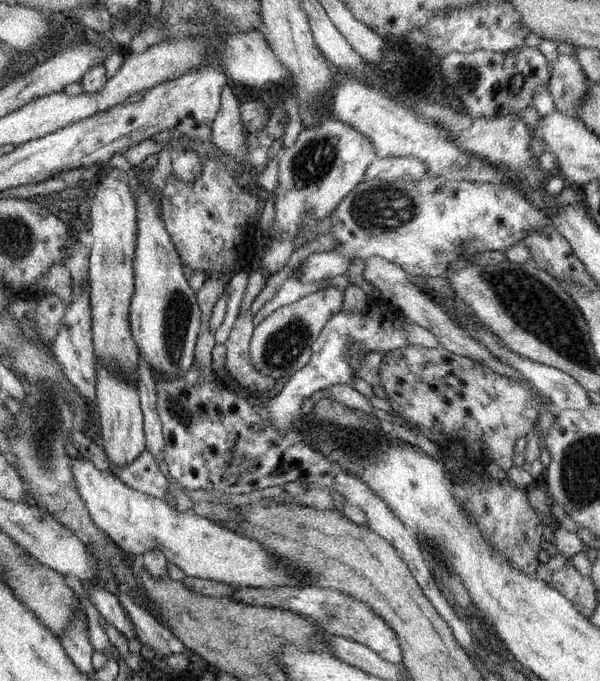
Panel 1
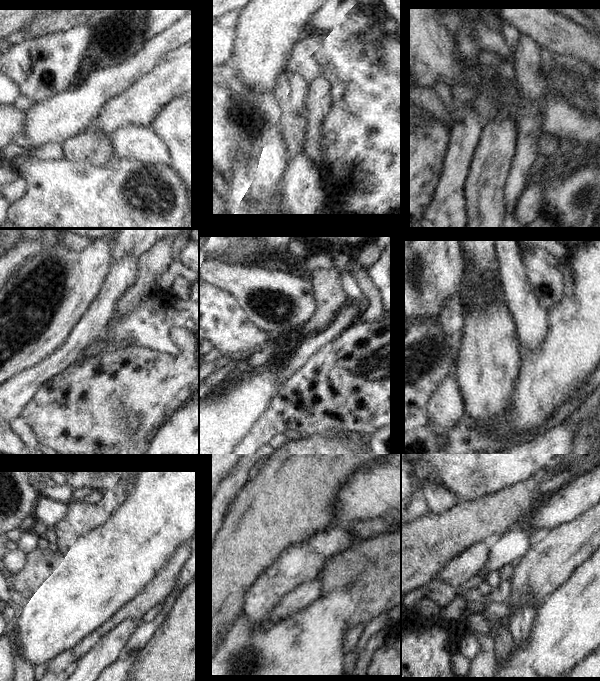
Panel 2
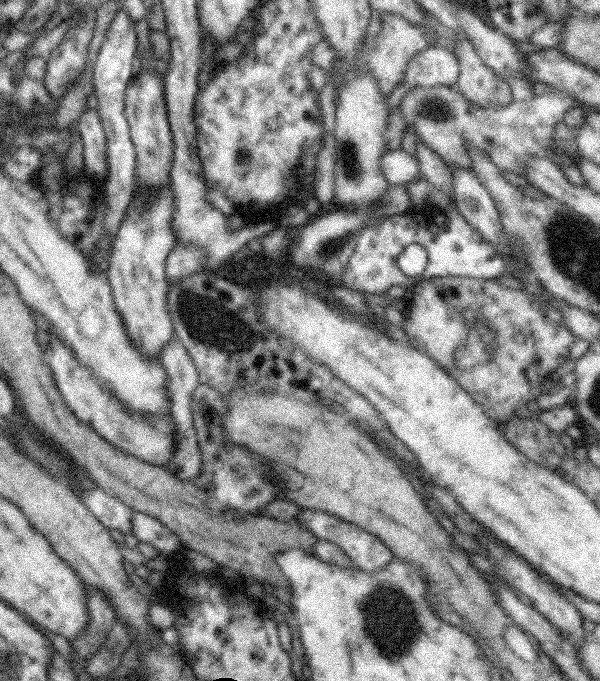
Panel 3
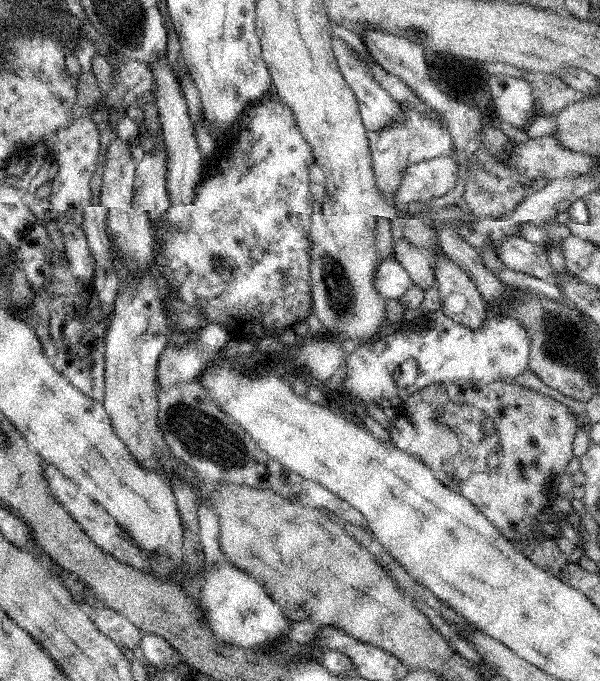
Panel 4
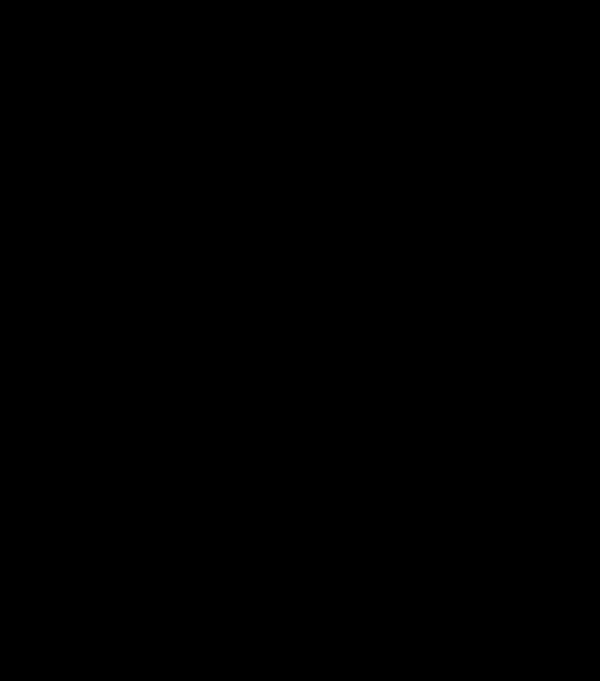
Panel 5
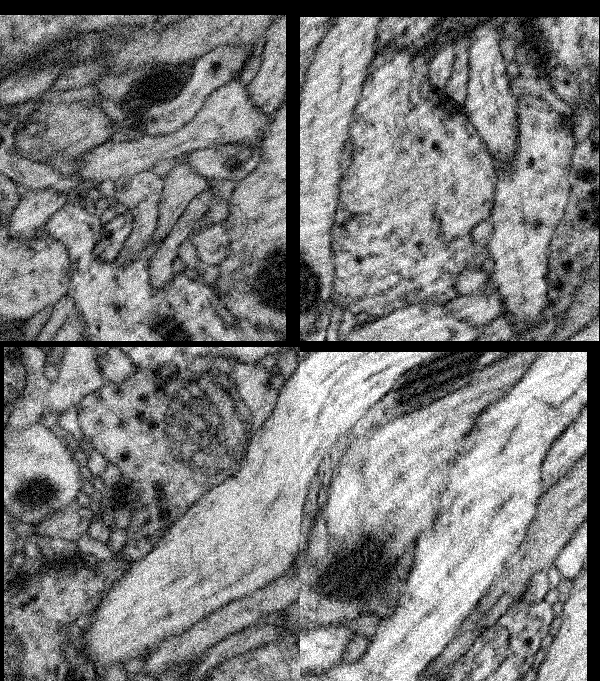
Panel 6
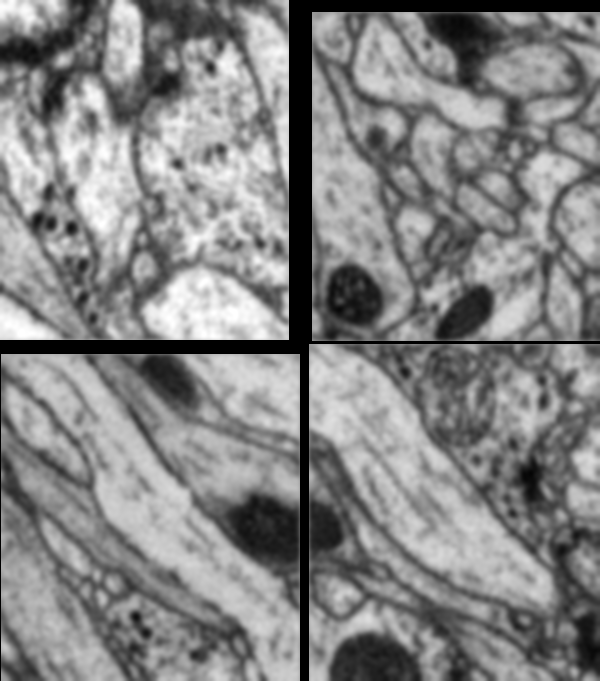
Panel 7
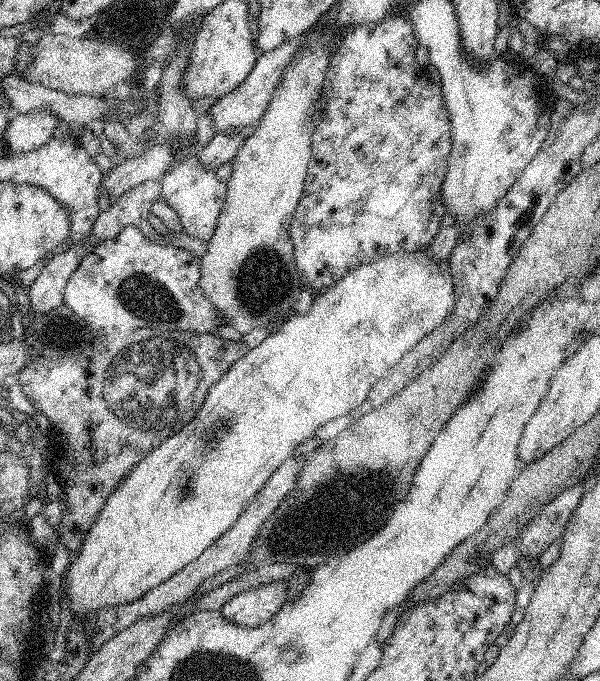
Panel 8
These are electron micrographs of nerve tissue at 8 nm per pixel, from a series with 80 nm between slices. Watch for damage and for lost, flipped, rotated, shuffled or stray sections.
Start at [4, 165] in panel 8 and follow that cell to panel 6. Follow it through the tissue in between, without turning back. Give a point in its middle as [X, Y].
[134, 328]

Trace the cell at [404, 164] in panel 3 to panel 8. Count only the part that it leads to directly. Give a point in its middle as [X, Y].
[197, 195]

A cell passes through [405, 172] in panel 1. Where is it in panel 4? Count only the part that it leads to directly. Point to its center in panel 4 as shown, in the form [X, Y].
[433, 178]

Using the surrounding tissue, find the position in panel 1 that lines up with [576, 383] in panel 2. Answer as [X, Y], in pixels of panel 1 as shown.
[50, 405]

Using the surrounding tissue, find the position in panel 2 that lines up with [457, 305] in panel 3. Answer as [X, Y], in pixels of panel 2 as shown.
[138, 376]

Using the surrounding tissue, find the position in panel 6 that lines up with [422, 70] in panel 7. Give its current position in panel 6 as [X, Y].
[182, 121]

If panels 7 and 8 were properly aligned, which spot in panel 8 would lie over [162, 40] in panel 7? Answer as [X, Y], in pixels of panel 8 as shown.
[433, 32]

